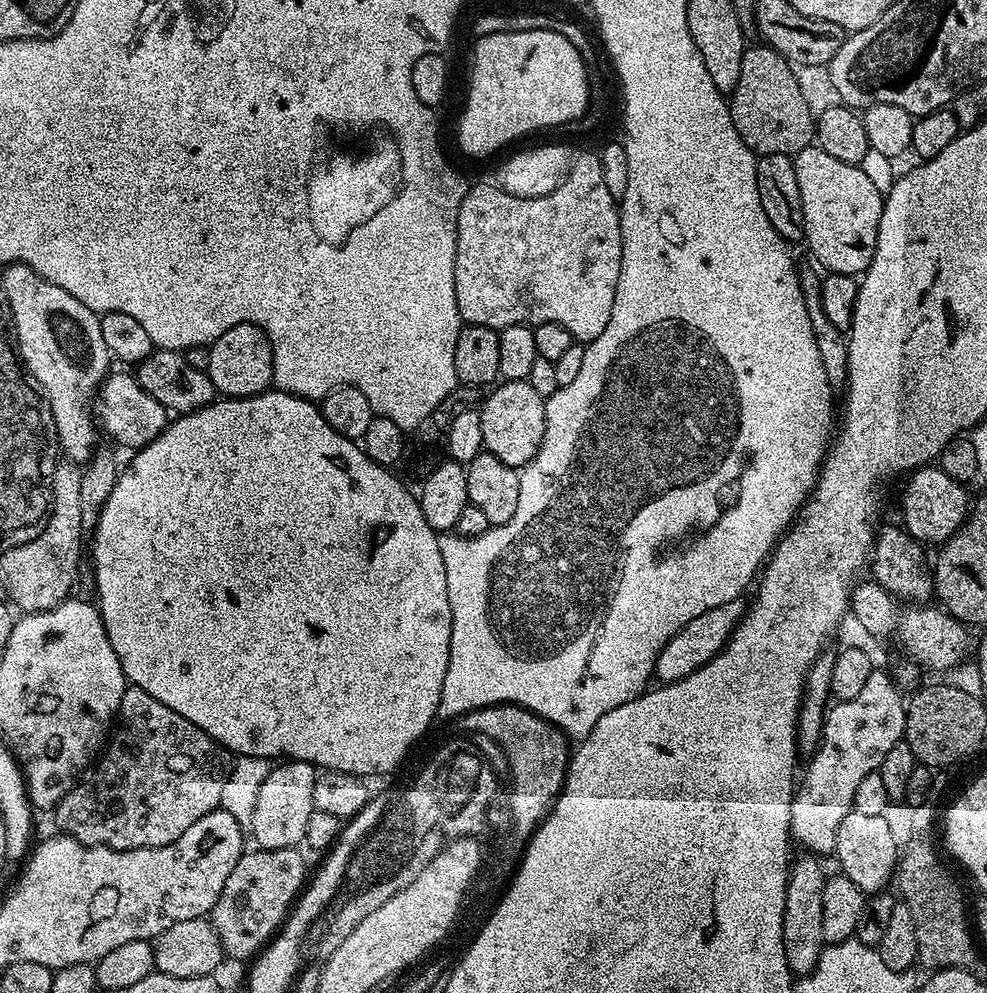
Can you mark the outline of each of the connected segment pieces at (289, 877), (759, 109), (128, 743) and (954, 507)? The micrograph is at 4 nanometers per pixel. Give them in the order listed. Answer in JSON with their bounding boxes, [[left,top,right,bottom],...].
[[210,847,306,960],[728,42,816,158],[54,687,226,850],[900,466,970,545]]

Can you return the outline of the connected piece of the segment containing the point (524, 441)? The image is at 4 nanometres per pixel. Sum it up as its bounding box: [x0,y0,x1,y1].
[479,380,546,469]

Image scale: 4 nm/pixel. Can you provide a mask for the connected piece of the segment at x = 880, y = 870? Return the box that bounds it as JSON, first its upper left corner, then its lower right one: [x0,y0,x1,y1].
[834,810,901,894]

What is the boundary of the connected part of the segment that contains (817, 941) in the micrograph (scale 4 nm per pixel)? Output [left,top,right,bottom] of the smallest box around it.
[782,854,826,977]

